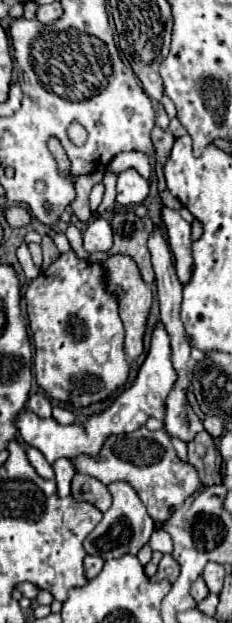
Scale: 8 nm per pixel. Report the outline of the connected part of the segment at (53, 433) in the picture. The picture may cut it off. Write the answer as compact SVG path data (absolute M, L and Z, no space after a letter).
M156 322L152 328L152 338L150 338L150 350L144 360L144 364L138 370L136 380L122 390L122 394L116 396L110 408L106 408L100 414L90 414L80 422L62 426L54 418L40 418L32 414L32 410L24 410L16 418L16 426L20 430L22 440L28 446L38 448L46 460L52 464L58 458L78 458L80 454L100 454L100 446L104 446L106 438L112 434L124 434L124 432L134 432L140 426L146 424L150 416L164 420L164 402L168 394L172 392L172 386L176 384L176 370L172 366L172 346L168 332L164 330L162 322Z

